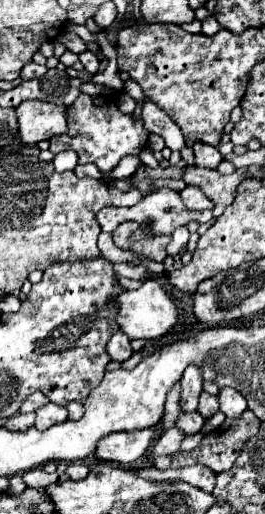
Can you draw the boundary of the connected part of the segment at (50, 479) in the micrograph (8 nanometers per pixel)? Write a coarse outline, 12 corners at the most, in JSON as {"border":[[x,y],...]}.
{"border":[[41,467],[23,473],[27,487],[43,491],[51,483],[63,483],[67,475],[49,475]]}

